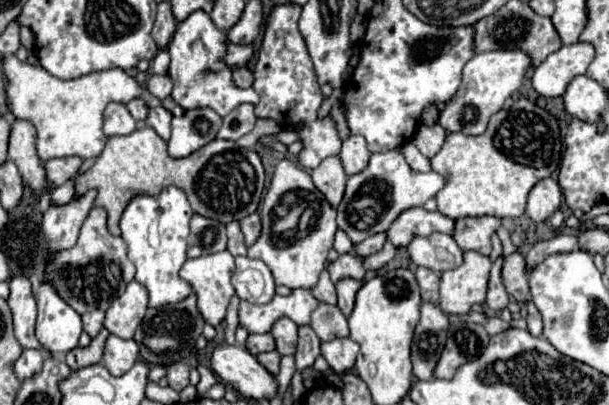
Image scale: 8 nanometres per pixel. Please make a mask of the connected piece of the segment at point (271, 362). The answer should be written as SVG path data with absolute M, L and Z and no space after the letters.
M272 350L272 352L262 352L262 354L258 354L256 356L258 358L258 362L268 370L268 372L272 372L274 376L278 374L278 362L280 362L280 354L276 352L276 350Z

